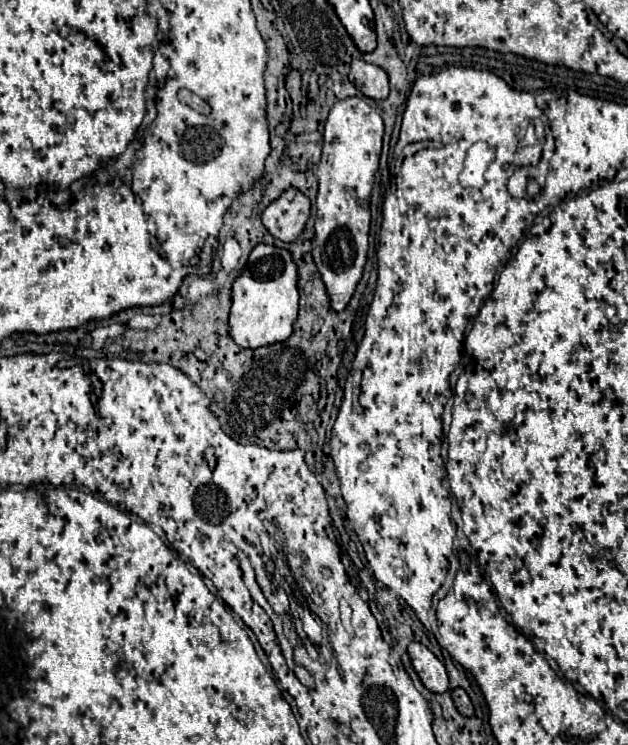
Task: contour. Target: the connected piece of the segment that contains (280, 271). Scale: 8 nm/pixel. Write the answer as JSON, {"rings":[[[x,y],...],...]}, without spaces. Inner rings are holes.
{"rings":[[[258,244],[242,276],[232,286],[230,336],[242,348],[260,348],[288,340],[298,316],[298,298],[298,268],[292,254],[286,248]]]}

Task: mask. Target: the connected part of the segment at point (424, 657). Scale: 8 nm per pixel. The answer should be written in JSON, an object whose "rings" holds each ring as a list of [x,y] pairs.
{"rings":[[[412,642],[408,646],[408,654],[412,658],[414,670],[418,672],[422,684],[430,692],[446,692],[448,690],[448,674],[444,664],[420,642]]]}

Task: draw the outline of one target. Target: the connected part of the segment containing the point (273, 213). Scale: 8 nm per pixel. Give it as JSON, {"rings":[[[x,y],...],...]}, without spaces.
{"rings":[[[286,190],[276,202],[272,202],[262,212],[262,222],[268,228],[268,232],[282,240],[292,242],[296,240],[306,222],[310,218],[310,200],[300,190]]]}

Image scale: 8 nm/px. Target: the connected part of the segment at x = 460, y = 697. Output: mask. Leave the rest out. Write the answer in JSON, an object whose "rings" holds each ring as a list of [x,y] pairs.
{"rings":[[[454,688],[452,690],[452,700],[454,700],[454,704],[456,704],[456,708],[458,708],[458,712],[462,714],[462,716],[472,716],[474,714],[474,708],[472,708],[472,702],[470,702],[470,698],[468,698],[468,694],[462,690],[462,688]]]}

